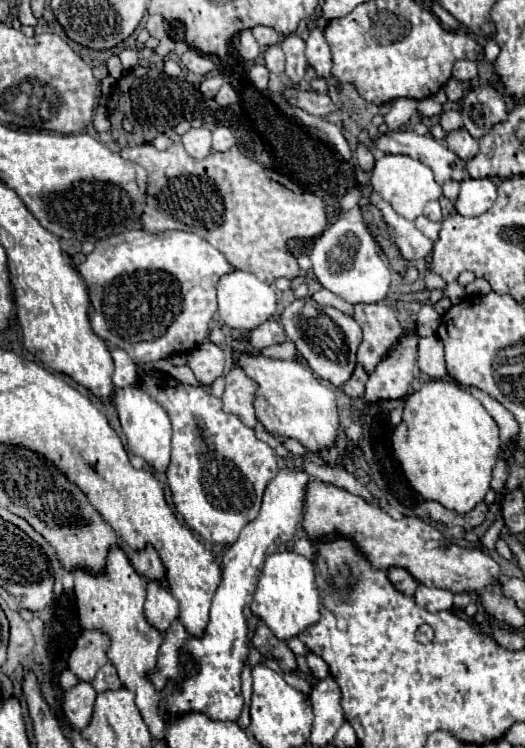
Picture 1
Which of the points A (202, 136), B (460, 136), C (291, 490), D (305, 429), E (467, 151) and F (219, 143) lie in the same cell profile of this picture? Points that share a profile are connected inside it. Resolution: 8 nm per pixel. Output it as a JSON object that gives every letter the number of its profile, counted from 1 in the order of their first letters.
{"A":1,"B":2,"C":3,"D":4,"E":2,"F":5}

